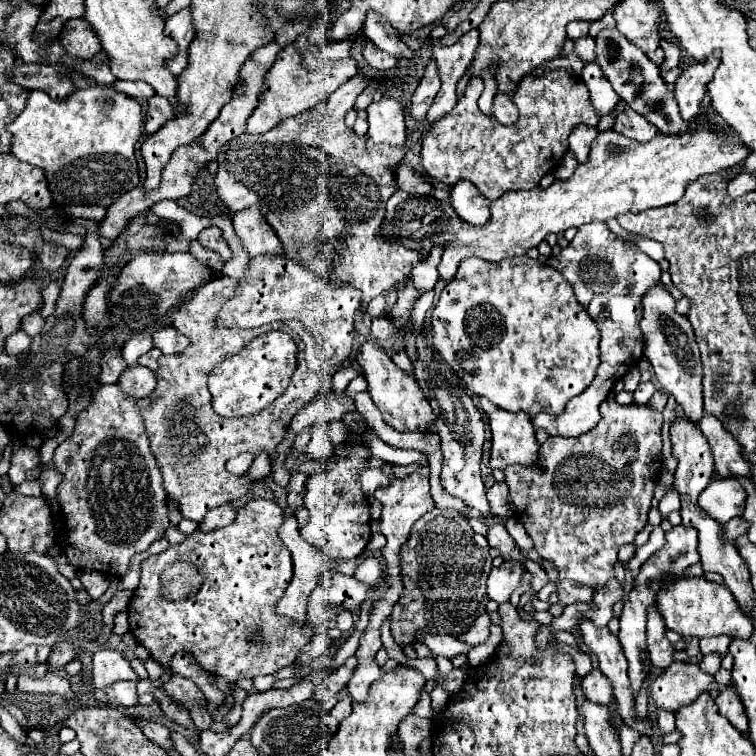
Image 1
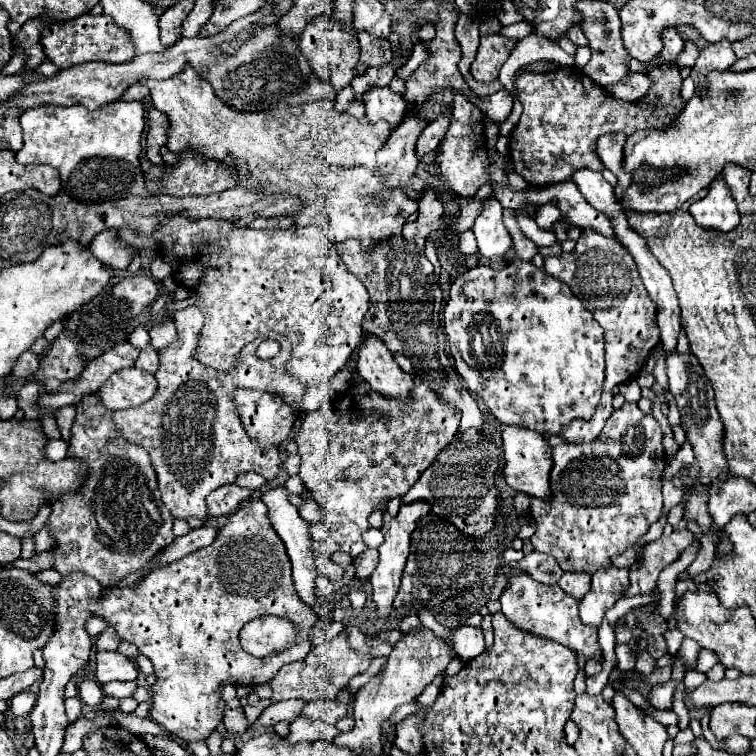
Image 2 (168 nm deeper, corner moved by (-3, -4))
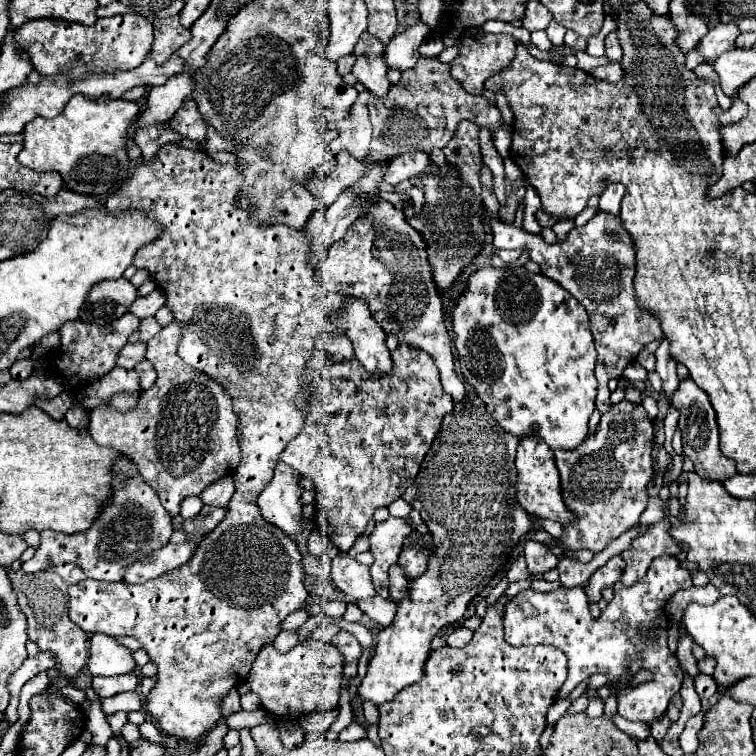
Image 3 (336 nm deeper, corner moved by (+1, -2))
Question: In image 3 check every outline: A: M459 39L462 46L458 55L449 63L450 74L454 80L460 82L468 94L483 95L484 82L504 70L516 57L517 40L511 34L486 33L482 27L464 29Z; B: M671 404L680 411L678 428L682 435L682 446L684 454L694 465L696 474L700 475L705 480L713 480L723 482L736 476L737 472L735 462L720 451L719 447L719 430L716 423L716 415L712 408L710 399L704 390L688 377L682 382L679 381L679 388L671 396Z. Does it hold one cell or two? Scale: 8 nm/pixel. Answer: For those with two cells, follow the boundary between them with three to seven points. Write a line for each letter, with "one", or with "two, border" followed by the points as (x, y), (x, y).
A: one
B: one

